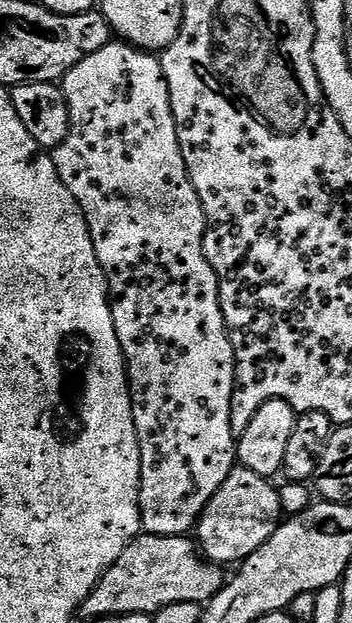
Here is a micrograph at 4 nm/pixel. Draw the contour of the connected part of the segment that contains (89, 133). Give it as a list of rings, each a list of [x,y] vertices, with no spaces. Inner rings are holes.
[[[112,40],[105,48],[97,48],[93,56],[85,56],[81,64],[68,70],[61,79],[61,89],[69,108],[69,134],[53,151],[55,167],[61,176],[61,184],[69,188],[75,202],[87,221],[89,236],[93,240],[95,255],[103,270],[106,289],[109,291],[111,315],[117,328],[117,340],[127,361],[127,382],[131,386],[133,424],[137,428],[137,440],[141,452],[141,480],[139,481],[139,520],[148,534],[178,538],[187,536],[196,529],[203,509],[211,497],[225,484],[225,480],[237,466],[237,436],[231,431],[231,401],[235,387],[235,353],[231,336],[219,303],[219,282],[211,271],[207,257],[203,254],[203,233],[207,230],[207,217],[198,192],[187,175],[187,165],[181,156],[177,140],[177,128],[171,115],[169,88],[163,75],[162,61],[154,53],[139,50],[122,40]]]

